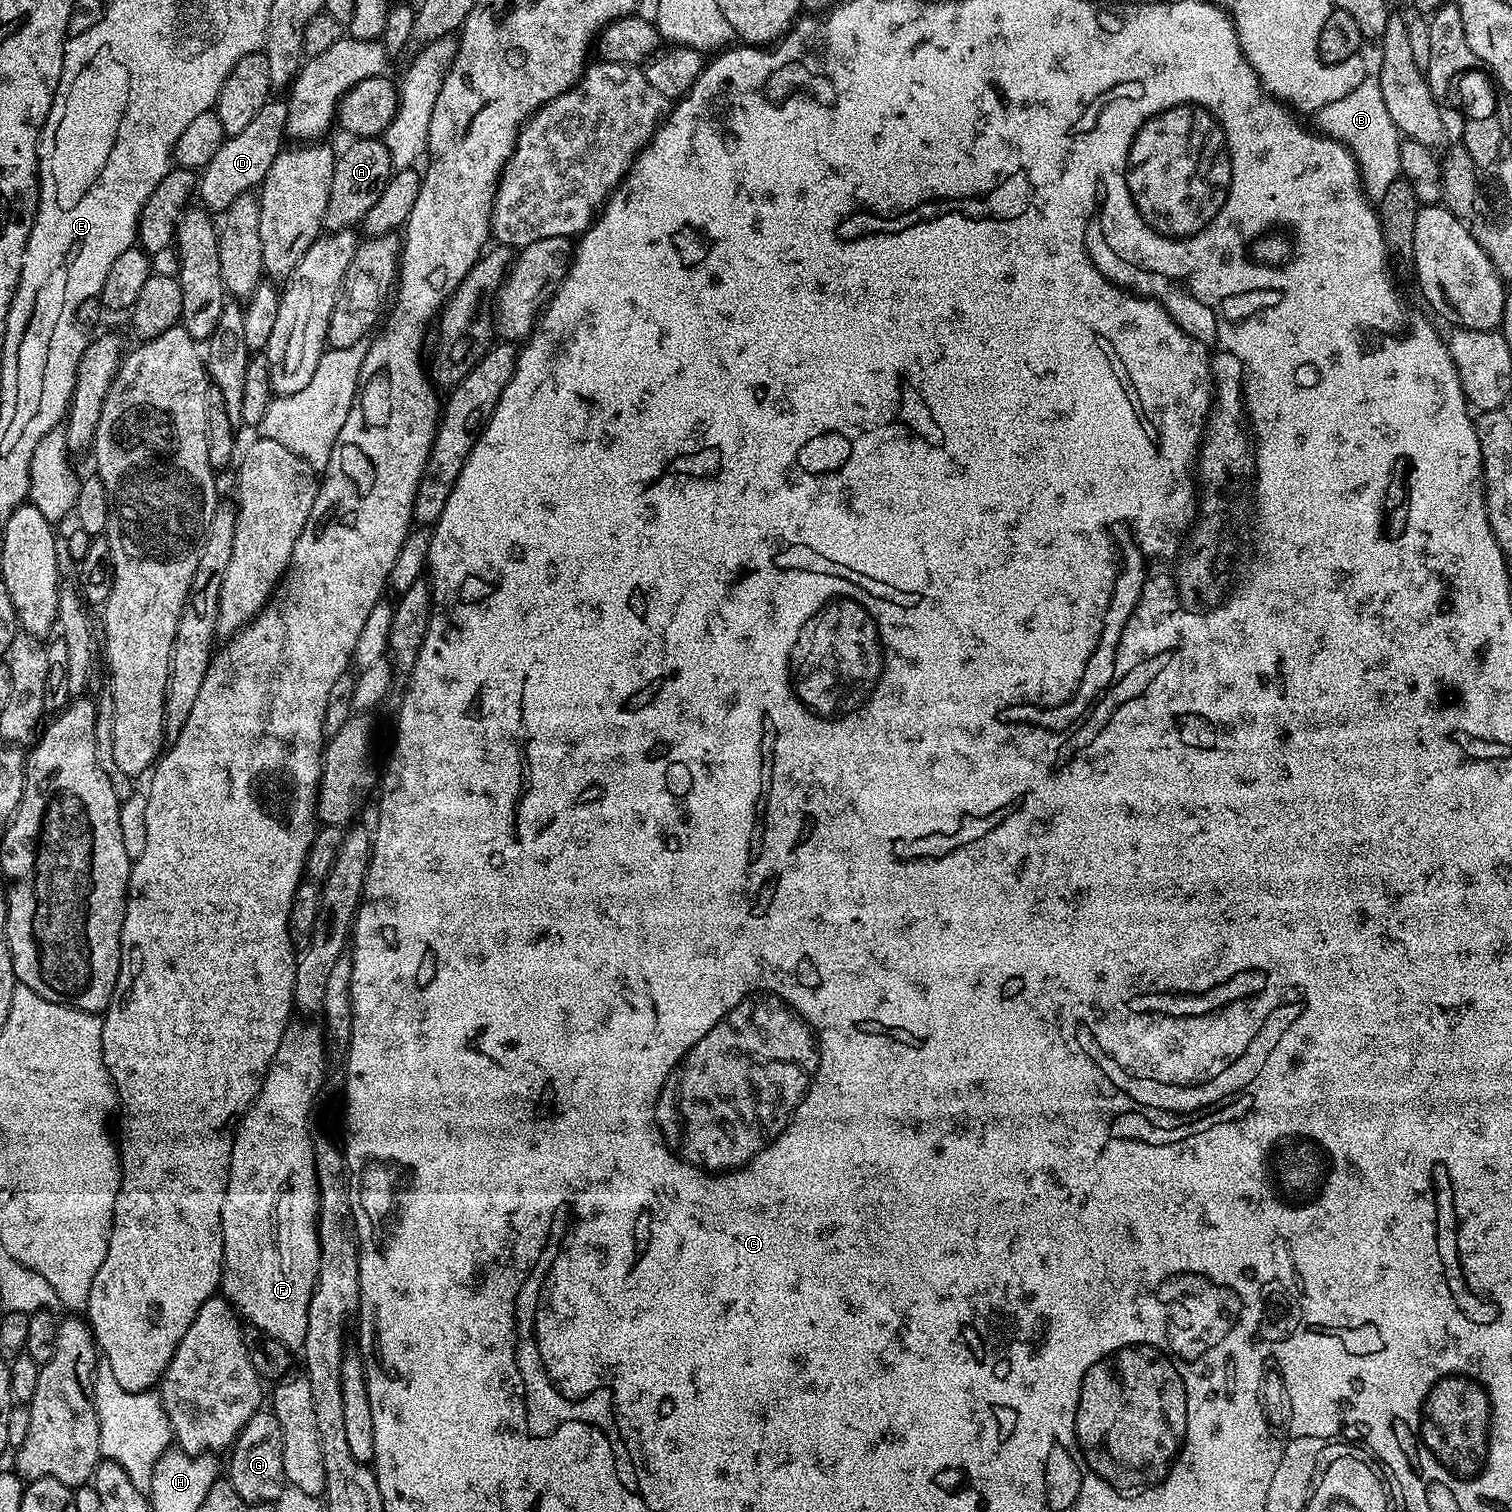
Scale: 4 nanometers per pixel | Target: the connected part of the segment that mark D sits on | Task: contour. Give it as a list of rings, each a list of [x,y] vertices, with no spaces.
[[[269,99],[262,110],[254,114],[242,134],[227,137],[218,154],[214,154],[214,158],[210,158],[210,162],[199,173],[198,200],[209,213],[224,214],[239,196],[259,189],[267,178],[274,158],[285,147],[288,131],[288,105],[283,99],[276,99]]]

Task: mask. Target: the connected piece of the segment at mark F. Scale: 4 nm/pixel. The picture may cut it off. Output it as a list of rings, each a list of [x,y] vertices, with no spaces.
[[[292,1022],[284,1032],[272,1065],[264,1075],[260,1093],[236,1129],[228,1185],[222,1202],[223,1295],[251,1327],[257,1328],[267,1339],[284,1344],[289,1350],[303,1349],[306,1342],[306,1318],[318,1278],[320,1257],[316,1229],[318,1186],[314,1174],[316,1151],[312,1145],[312,1111],[324,1088],[330,1056],[326,1051],[325,1035],[319,1027],[316,1028],[303,1028]]]

